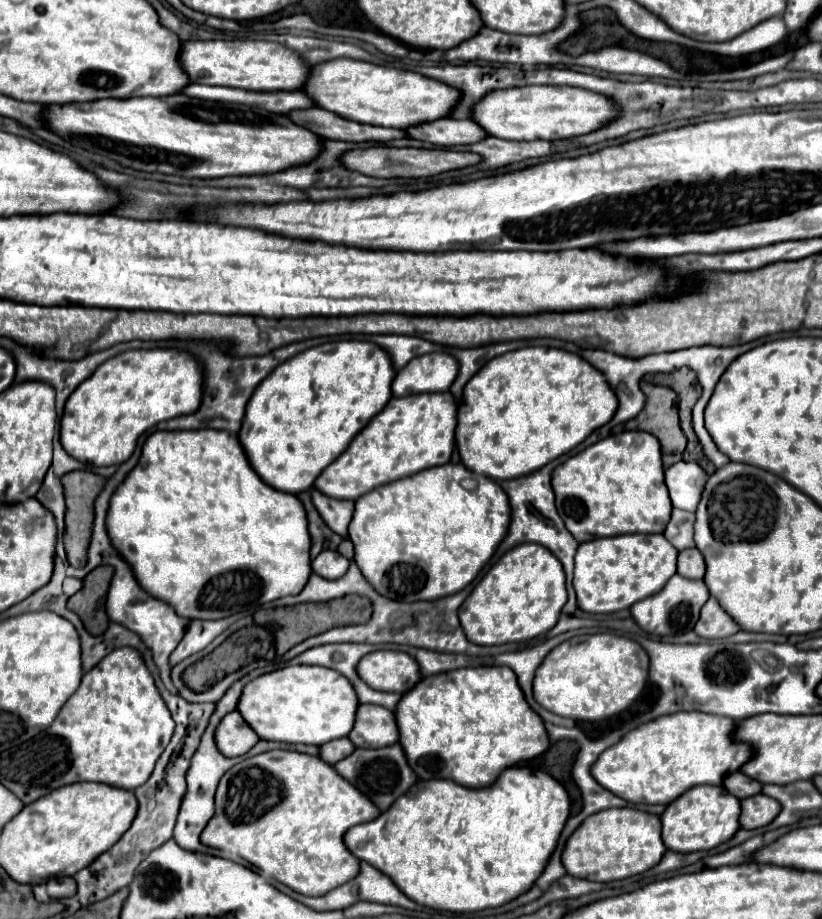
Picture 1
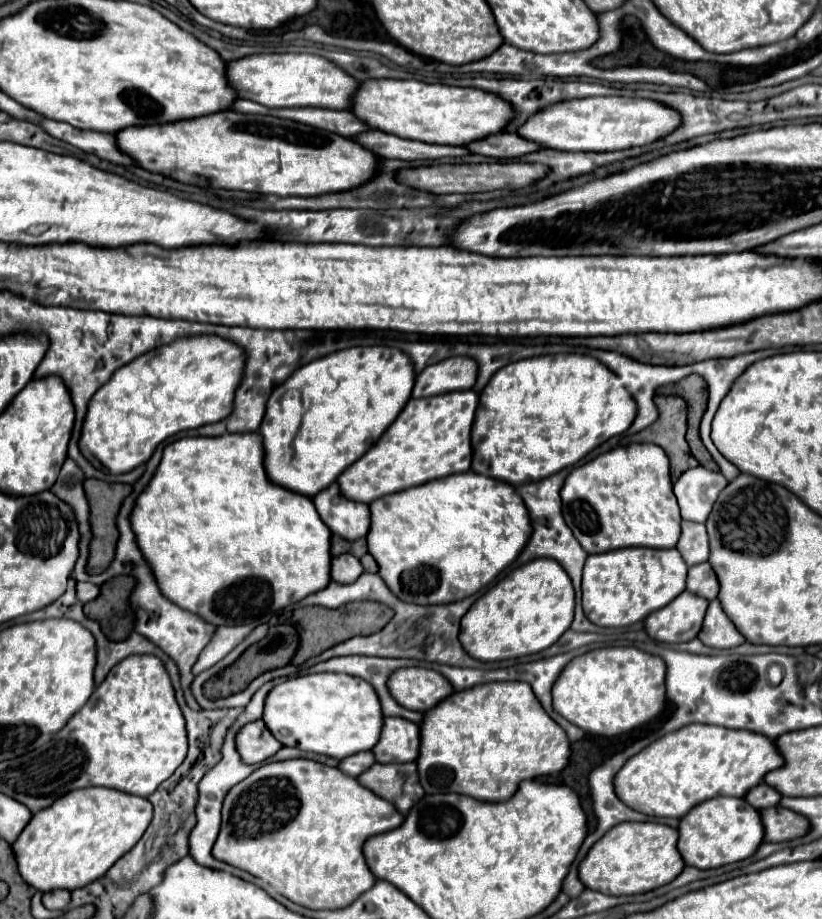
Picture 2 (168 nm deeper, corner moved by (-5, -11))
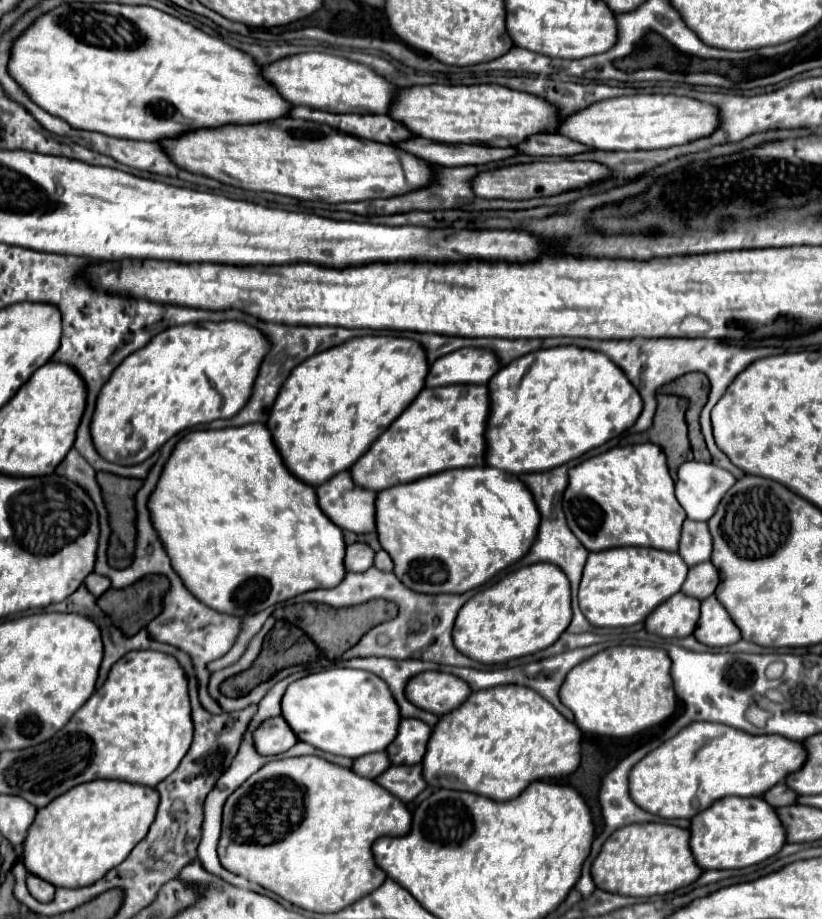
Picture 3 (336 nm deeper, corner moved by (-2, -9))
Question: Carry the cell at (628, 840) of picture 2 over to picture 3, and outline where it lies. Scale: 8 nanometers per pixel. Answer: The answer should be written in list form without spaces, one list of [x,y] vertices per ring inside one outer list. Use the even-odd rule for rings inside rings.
[[[638,823],[618,829],[618,833],[610,835],[592,865],[592,877],[598,889],[630,897],[672,893],[694,883],[702,873],[704,869],[698,867],[690,849],[690,831],[668,823]]]

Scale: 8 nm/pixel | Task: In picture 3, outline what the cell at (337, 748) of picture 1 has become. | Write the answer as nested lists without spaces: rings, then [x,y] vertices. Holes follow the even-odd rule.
[[[370,753],[370,757],[354,759],[352,771],[362,777],[374,779],[374,777],[380,777],[388,767],[390,767],[390,759],[386,753]]]

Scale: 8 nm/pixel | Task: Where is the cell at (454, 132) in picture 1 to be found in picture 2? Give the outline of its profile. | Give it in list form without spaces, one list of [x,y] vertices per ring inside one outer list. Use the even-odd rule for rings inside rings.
[[[495,133],[483,139],[471,141],[469,145],[465,145],[465,149],[469,149],[471,153],[485,155],[485,157],[513,159],[513,157],[527,155],[529,151],[535,151],[541,147],[533,147],[533,143],[525,143],[525,139],[517,139],[517,135],[513,133]]]

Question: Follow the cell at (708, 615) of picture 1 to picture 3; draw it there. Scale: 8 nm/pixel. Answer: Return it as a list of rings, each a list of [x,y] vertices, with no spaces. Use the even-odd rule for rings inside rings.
[[[708,597],[700,607],[700,621],[694,637],[708,647],[724,647],[740,641],[740,629],[716,597]]]

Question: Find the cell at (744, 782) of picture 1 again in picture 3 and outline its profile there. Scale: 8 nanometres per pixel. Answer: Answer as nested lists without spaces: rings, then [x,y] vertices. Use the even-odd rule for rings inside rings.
[[[778,783],[768,793],[764,793],[764,799],[770,801],[770,805],[774,805],[778,809],[778,807],[794,805],[798,799],[798,793],[794,793],[786,783]]]

